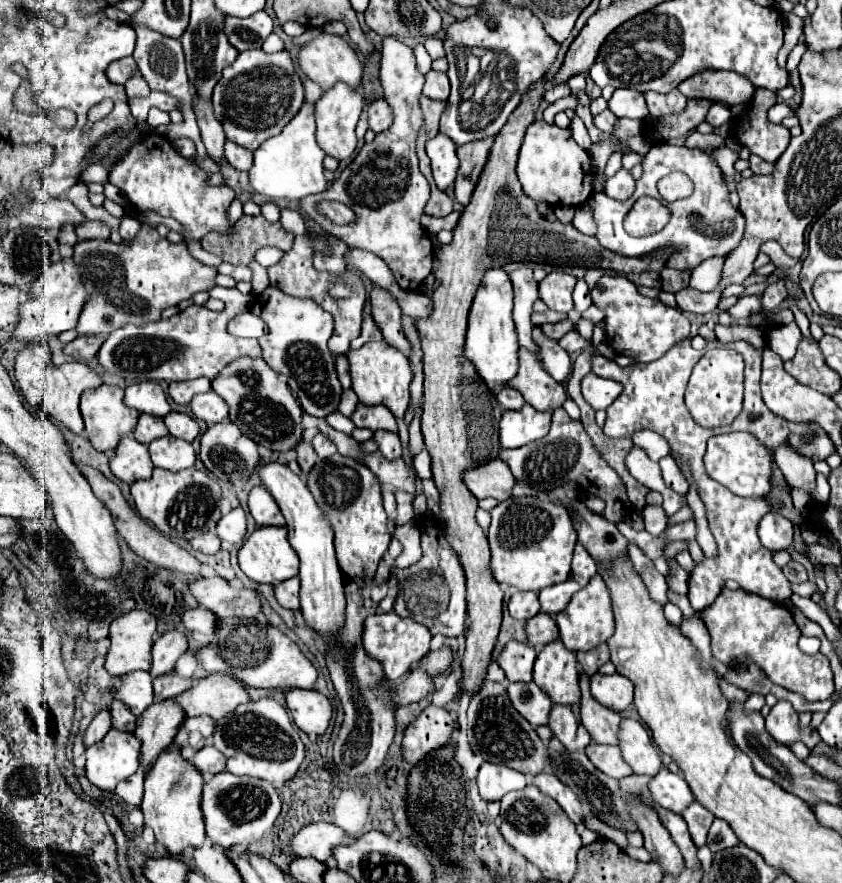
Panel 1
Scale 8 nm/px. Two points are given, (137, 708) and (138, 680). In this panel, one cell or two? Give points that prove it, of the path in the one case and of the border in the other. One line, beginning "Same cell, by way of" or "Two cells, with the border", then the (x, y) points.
Same cell, by way of (137, 694)

